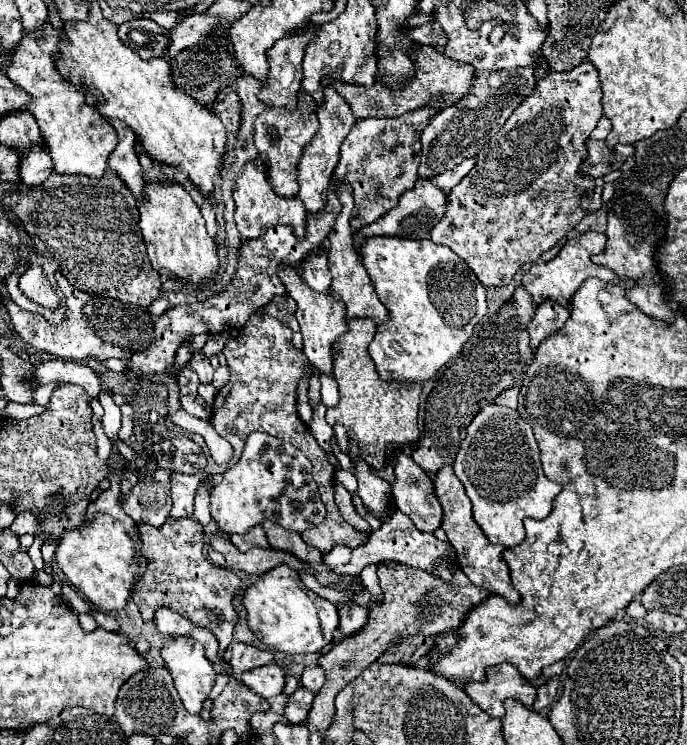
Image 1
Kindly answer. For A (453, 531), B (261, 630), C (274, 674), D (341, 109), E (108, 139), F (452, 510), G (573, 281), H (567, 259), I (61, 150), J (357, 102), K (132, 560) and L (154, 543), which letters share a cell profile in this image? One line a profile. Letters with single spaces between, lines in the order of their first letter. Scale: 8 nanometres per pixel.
A F
B
C
D
E I
G H
J
K
L

